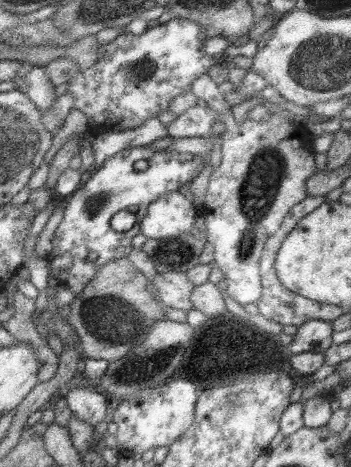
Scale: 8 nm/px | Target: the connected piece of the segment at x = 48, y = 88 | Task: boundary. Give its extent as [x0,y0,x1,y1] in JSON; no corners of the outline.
[16,64,54,112]

